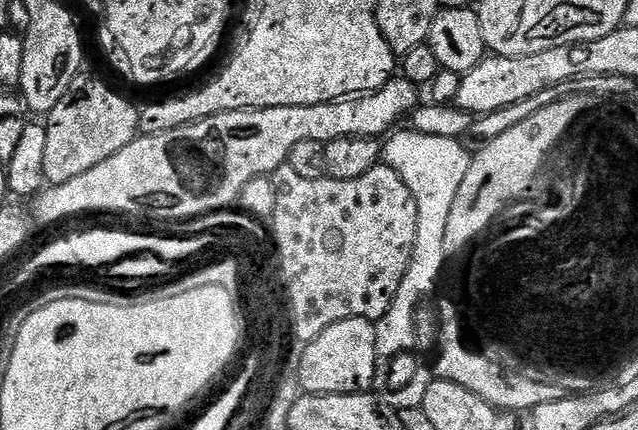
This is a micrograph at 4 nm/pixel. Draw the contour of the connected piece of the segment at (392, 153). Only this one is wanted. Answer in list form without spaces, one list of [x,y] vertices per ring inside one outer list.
[[[414,129],[406,130],[396,130],[386,136],[381,159],[395,170],[405,185],[409,185],[409,193],[413,193],[413,201],[417,201],[417,241],[413,241],[413,257],[405,269],[405,277],[401,277],[401,289],[397,289],[393,305],[389,305],[385,317],[375,323],[377,365],[373,388],[378,398],[400,413],[414,407],[422,408],[425,389],[433,382],[432,372],[419,371],[418,361],[411,356],[417,351],[413,317],[419,304],[436,294],[441,271],[445,268],[445,229],[449,225],[449,213],[473,158],[463,139],[432,137]]]

